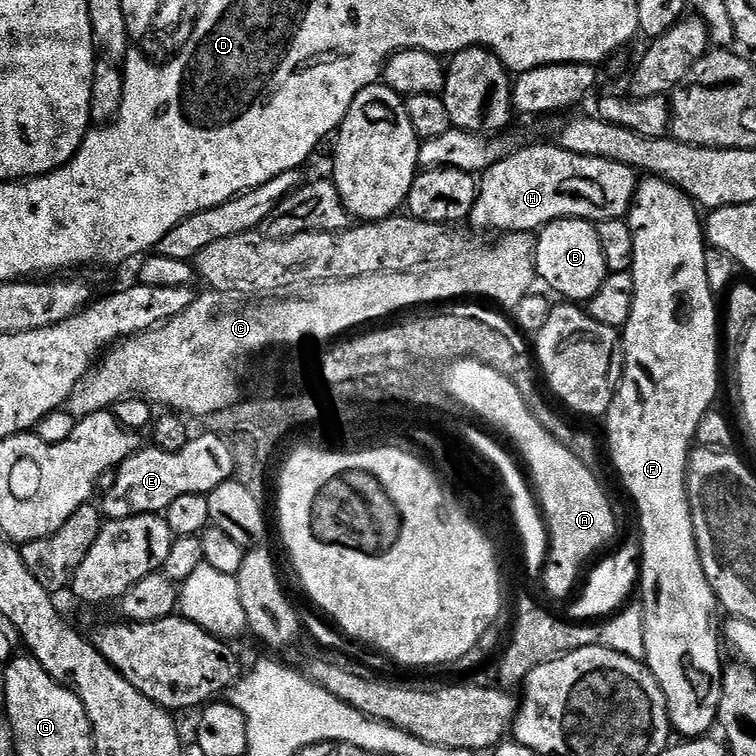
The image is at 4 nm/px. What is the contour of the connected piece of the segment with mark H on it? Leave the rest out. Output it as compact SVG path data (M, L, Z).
M532 144L529 148L520 148L517 152L509 151L503 160L499 160L494 166L482 173L478 183L480 185L480 193L476 195L476 205L472 210L470 224L476 228L481 228L484 232L496 231L496 234L507 234L509 232L530 232L535 233L541 228L545 228L548 224L552 224L556 220L587 220L589 222L599 222L601 220L622 220L632 211L632 200L636 196L636 186L638 183L638 173L630 166L622 166L622 162L610 162L606 158L590 158L582 154L574 154L567 152L564 148L552 144Z

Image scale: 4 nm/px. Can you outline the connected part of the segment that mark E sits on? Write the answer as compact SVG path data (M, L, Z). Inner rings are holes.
M203 435L197 440L196 437L189 439L188 444L176 453L148 446L148 449L137 450L128 457L115 469L117 477L114 486L103 493L103 515L108 520L125 520L131 516L164 514L171 503L182 495L209 494L218 485L231 481L236 471L232 447L221 436Z

